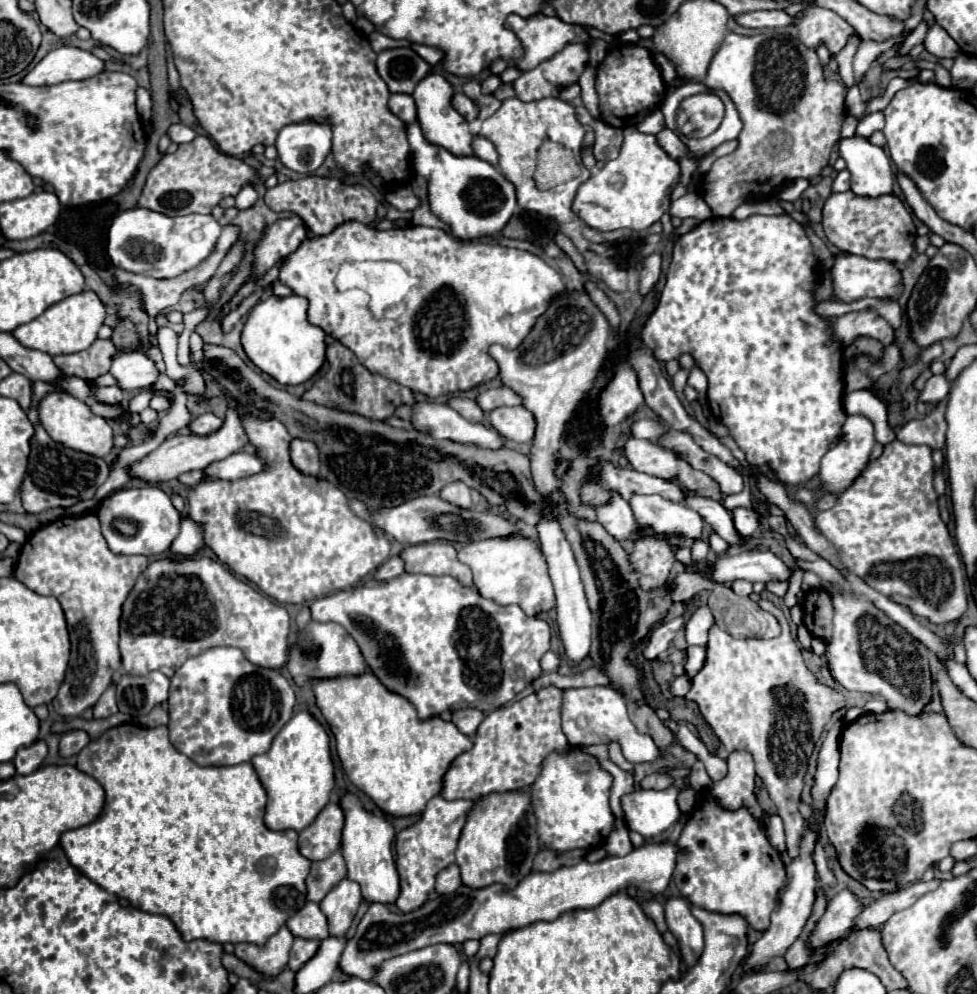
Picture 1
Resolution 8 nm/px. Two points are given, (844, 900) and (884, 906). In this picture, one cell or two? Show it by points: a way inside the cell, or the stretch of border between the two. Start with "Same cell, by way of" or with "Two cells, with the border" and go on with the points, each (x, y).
Two cells, with the border (825, 947), (831, 941), (842, 937), (845, 931), (851, 928), (858, 912), (861, 912), (864, 906)

